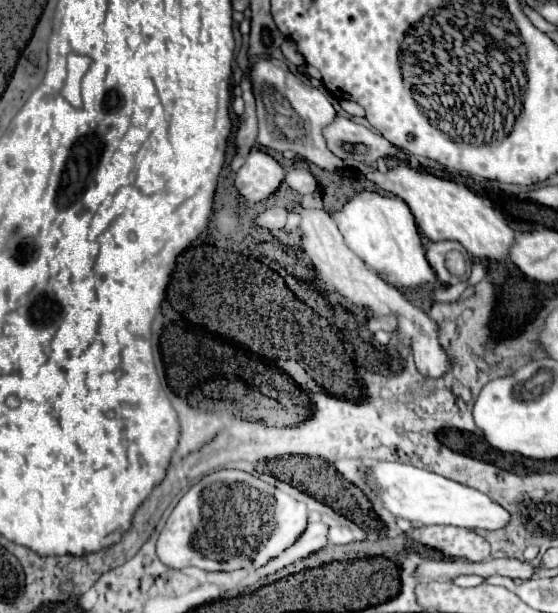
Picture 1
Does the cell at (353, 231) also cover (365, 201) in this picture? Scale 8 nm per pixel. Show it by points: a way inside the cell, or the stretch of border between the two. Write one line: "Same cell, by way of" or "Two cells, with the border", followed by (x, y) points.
Same cell, by way of (360, 219)

